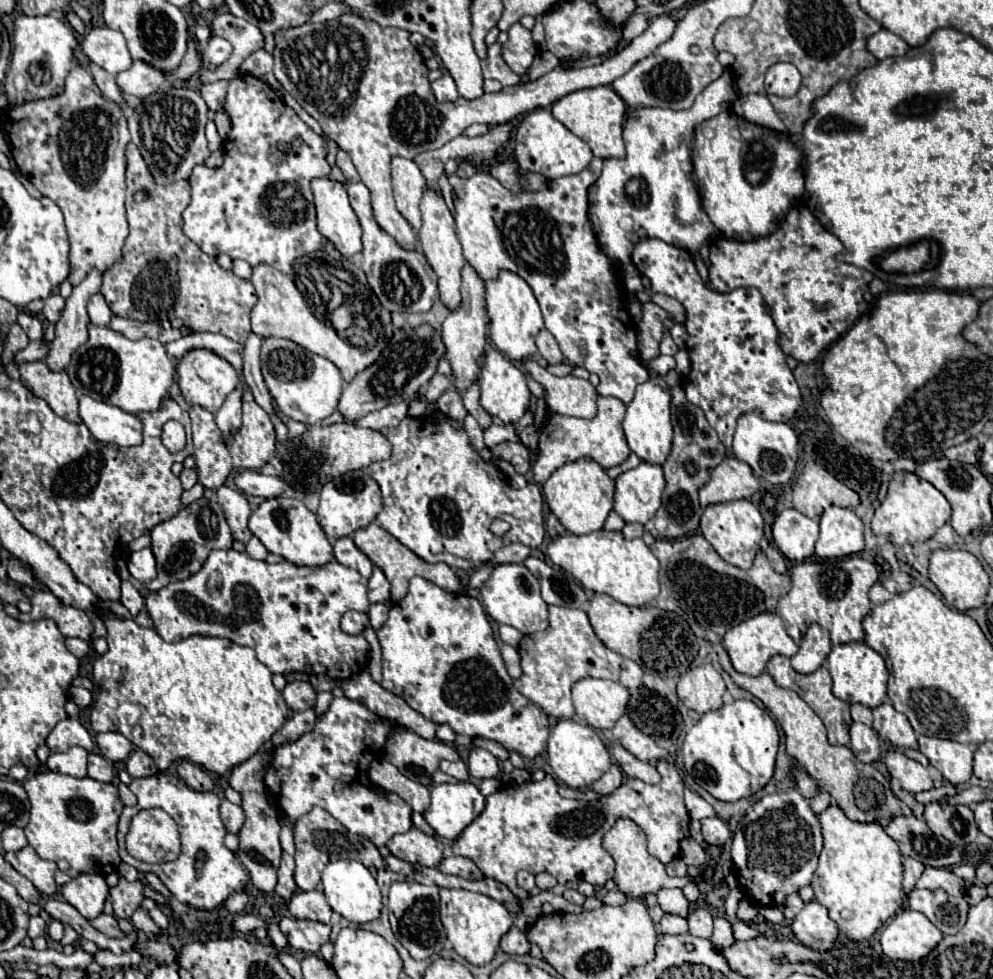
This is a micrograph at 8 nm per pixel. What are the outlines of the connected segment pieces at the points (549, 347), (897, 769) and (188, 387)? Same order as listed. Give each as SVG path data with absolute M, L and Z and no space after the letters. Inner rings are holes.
M540 330L540 334L536 336L536 346L538 346L540 356L548 364L562 364L564 362L564 356L562 356L562 352L558 348L558 342L548 330Z
M890 750L884 760L890 776L898 778L902 782L902 788L908 792L922 792L932 788L932 776L928 768L924 768L920 762L906 758L898 750Z
M190 350L176 366L176 372L178 372L178 386L180 386L180 392L184 396L184 400L194 406L202 406L204 410L216 414L216 410L220 410L220 406L224 404L224 398L236 390L240 378L236 374L236 370L226 362L222 360L220 356L216 356L214 352L210 350Z

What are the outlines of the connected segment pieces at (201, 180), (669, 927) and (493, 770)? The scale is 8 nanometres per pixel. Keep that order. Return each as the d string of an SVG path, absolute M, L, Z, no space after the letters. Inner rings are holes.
M240 74L230 80L224 110L232 120L232 130L224 142L224 164L220 168L194 168L188 180L192 186L192 200L182 214L184 234L210 256L226 252L230 258L250 262L250 266L264 262L288 274L298 256L312 254L322 248L322 234L316 230L316 210L310 182L330 174L330 164L326 162L328 144L320 134L304 124L268 84L250 74Z
M665 914L659 922L661 933L683 934L688 932L687 920L676 915Z
M472 748L470 750L468 770L470 770L472 778L478 778L478 780L500 776L498 760L488 750L484 750L484 748Z

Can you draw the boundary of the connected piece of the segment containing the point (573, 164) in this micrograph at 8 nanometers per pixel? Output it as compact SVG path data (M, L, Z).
M536 108L536 110L524 114L520 126L516 128L514 156L522 170L536 172L536 174L542 174L552 180L552 178L560 178L560 176L578 174L580 170L584 170L592 160L592 150L584 140L580 140L564 124L560 124L552 116L550 108Z

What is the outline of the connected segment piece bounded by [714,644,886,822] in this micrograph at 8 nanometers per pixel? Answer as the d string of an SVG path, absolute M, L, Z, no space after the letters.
M714 644L714 650L718 652L718 658L720 658L720 664L722 668L732 676L732 680L748 690L750 694L754 694L756 698L762 700L762 704L774 714L774 718L780 722L784 734L786 734L786 754L790 758L794 758L798 762L800 768L804 768L812 778L818 780L820 788L824 792L828 792L836 804L844 810L844 814L850 818L850 820L856 820L856 822L882 822L886 816L872 816L870 812L862 812L856 808L854 804L854 794L852 794L852 788L856 784L856 780L860 778L860 768L856 766L856 756L852 754L850 748L846 746L832 746L826 738L826 726L822 724L822 720L814 714L814 710L792 690L784 690L780 686L774 684L772 676L770 674L764 674L764 676L744 676L744 674L738 674L732 664L730 664L730 658L726 654L726 650L722 648L722 644Z

